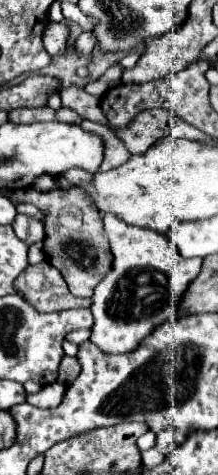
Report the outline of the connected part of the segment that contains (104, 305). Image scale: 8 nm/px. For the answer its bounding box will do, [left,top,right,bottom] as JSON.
[91,215,201,353]

